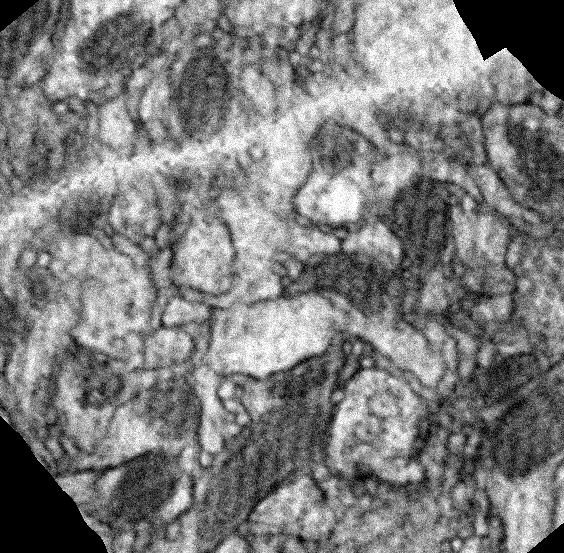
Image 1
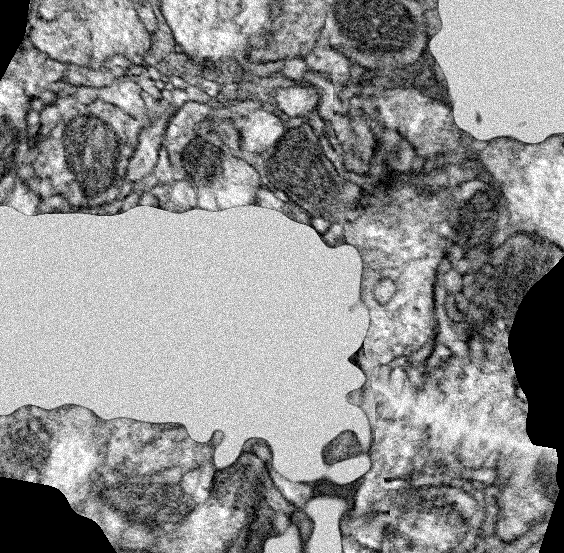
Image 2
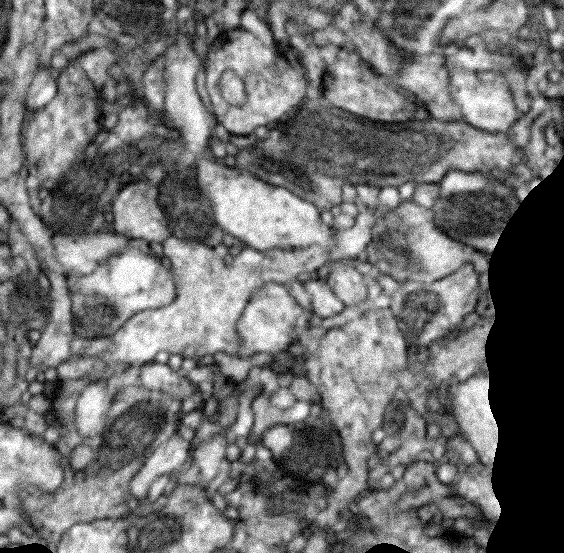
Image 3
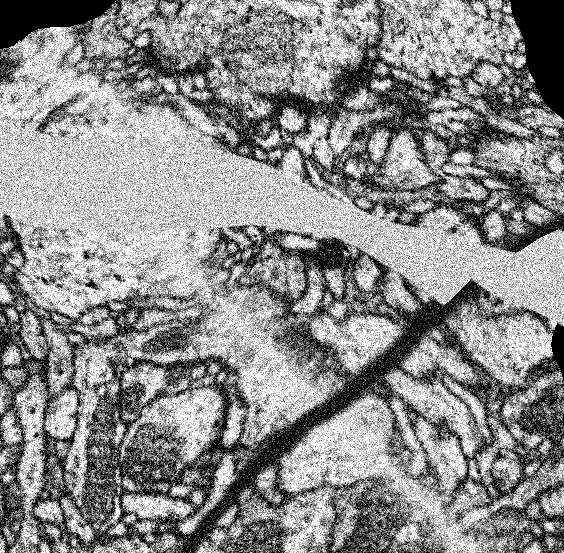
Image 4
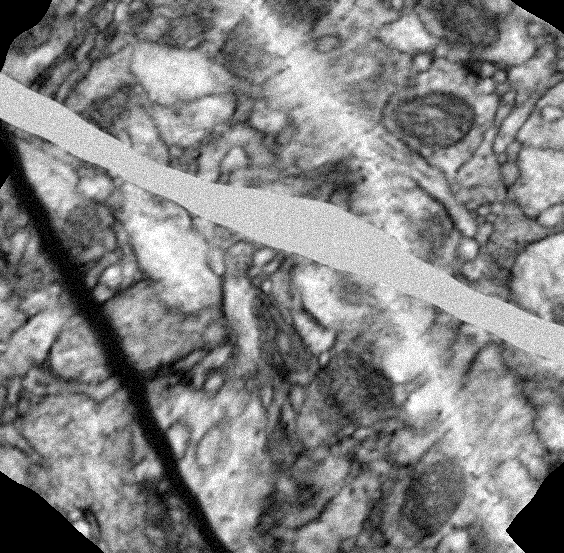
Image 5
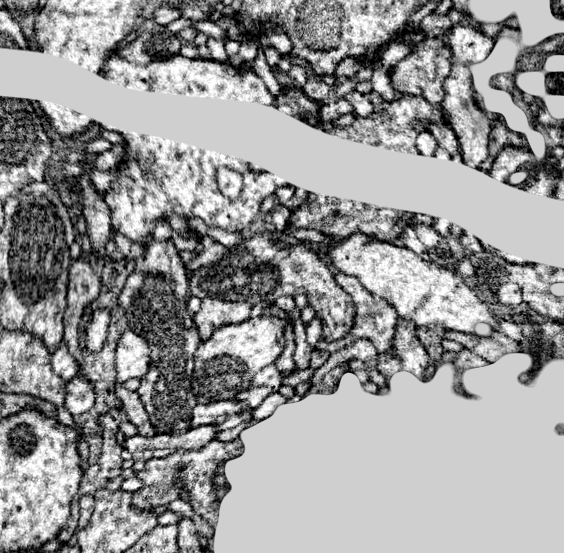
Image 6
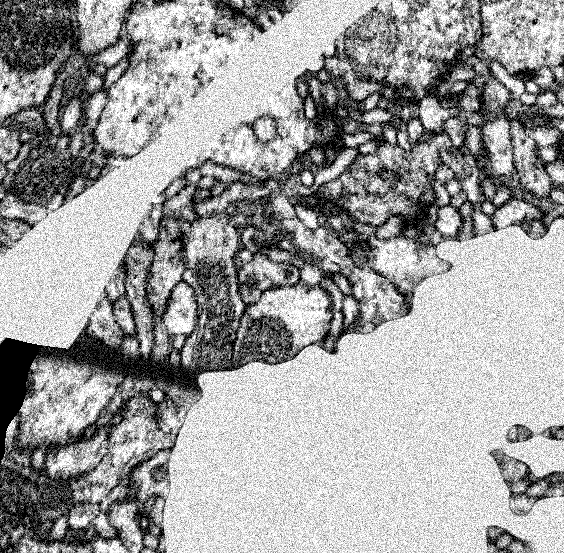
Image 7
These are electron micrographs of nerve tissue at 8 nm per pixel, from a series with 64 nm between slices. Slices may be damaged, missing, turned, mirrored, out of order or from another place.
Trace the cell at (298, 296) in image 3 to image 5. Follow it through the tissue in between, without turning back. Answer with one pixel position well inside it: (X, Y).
(172, 251)

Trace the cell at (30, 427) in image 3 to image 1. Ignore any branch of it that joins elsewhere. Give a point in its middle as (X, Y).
(273, 37)

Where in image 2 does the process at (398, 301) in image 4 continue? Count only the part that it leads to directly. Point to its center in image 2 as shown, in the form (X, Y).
(273, 498)

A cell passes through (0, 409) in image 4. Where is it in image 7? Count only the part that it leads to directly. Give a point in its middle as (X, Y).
(40, 173)

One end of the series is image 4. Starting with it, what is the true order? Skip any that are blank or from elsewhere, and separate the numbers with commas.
4, 7, 6, 5, 2, 1, 3

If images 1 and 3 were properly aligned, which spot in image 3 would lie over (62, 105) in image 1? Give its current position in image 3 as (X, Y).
(228, 514)

